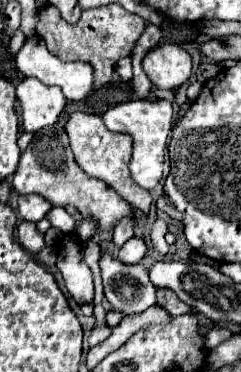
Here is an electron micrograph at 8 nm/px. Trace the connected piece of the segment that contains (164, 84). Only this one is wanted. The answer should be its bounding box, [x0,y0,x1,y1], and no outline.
[143,44,191,90]

